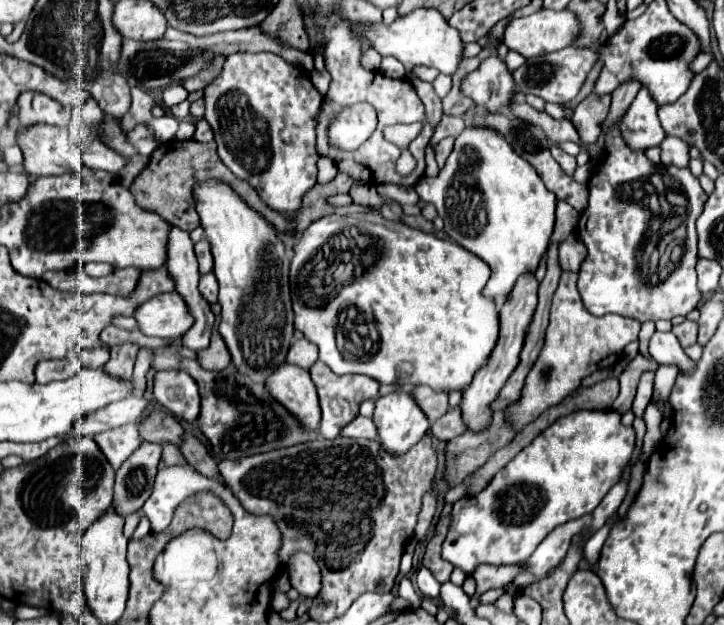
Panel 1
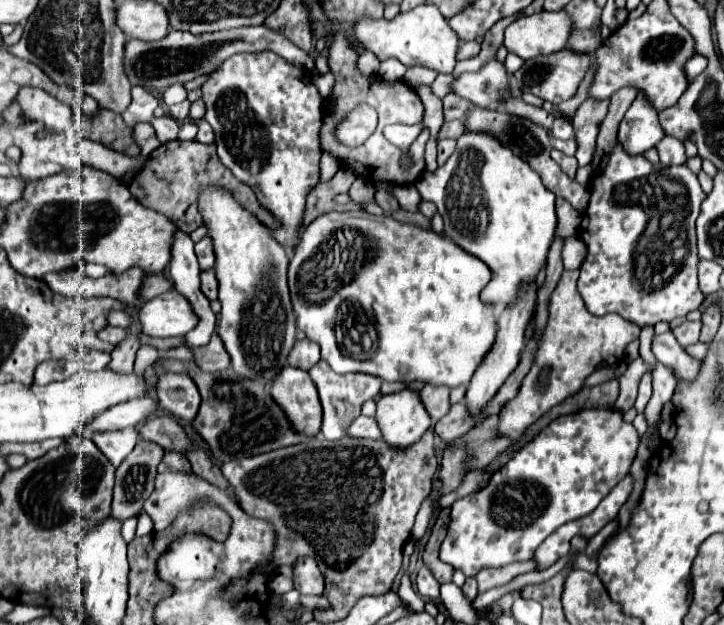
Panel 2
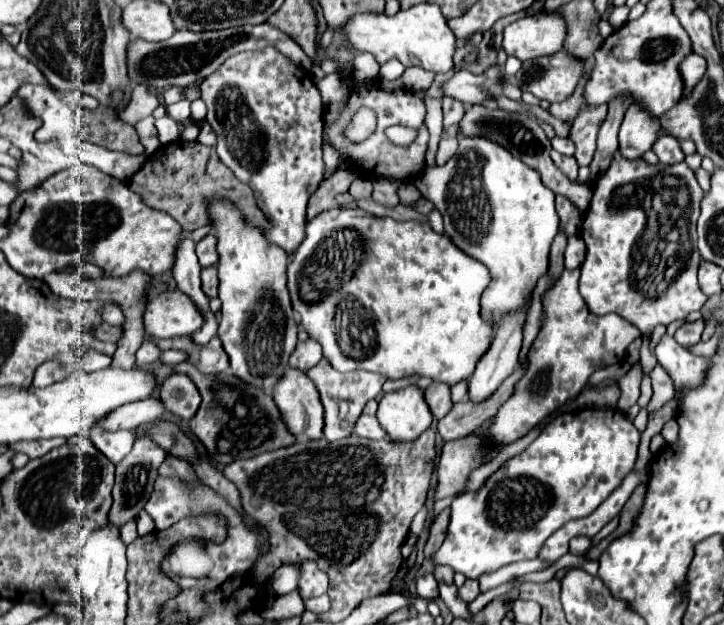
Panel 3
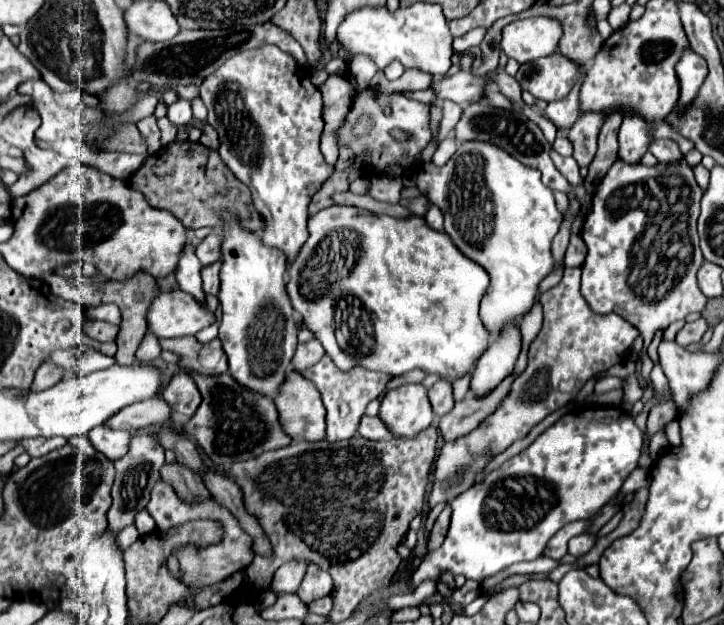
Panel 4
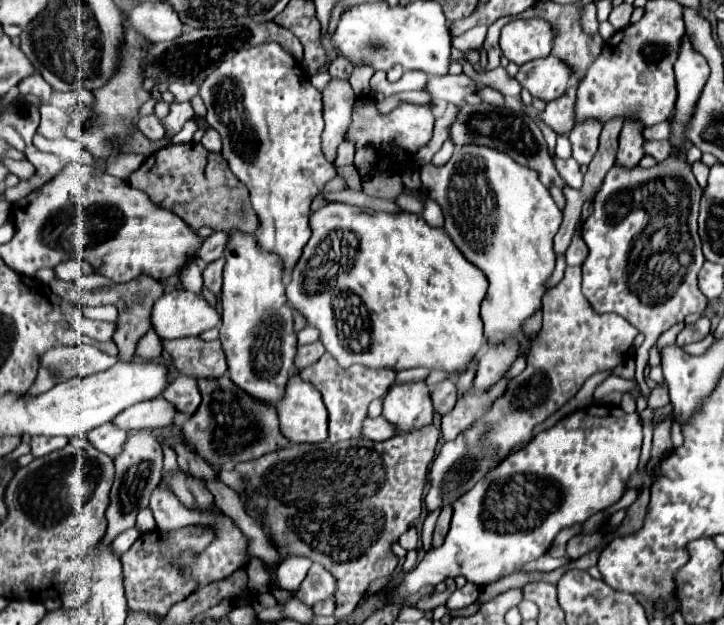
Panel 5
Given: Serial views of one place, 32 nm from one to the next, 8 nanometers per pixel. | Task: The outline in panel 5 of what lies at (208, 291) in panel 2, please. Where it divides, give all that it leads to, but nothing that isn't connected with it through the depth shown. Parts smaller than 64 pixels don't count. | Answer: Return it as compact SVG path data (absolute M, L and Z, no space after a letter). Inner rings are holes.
M224 258L208 264L202 270L202 278L204 278L204 288L208 288L214 296L220 296L220 288L222 288L222 268L224 268Z

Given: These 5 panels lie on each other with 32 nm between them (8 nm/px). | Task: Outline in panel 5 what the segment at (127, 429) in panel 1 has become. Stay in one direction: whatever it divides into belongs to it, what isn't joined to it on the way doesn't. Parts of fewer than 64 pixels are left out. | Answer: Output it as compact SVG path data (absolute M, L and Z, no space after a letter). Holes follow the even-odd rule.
M104 424L104 426L94 428L92 432L88 432L88 440L100 452L108 454L110 458L116 458L122 452L122 448L128 440L128 432L112 426L112 424Z

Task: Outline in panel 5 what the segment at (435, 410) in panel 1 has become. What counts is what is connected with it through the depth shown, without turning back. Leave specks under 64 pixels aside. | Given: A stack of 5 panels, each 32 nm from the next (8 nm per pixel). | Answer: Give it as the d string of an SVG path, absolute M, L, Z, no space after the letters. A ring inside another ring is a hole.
M442 380L438 382L432 392L430 392L430 398L432 398L432 404L434 404L434 410L444 416L448 414L454 404L456 404L456 386L452 380Z

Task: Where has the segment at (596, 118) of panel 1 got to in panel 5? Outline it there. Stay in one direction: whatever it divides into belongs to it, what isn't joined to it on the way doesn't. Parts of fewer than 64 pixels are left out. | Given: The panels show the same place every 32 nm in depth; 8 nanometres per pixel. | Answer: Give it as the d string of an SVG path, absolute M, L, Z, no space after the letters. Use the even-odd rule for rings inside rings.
M584 120L578 122L572 132L568 134L570 142L572 142L572 158L576 160L580 166L588 166L590 160L596 154L598 148L598 136L602 130L602 122L600 120Z

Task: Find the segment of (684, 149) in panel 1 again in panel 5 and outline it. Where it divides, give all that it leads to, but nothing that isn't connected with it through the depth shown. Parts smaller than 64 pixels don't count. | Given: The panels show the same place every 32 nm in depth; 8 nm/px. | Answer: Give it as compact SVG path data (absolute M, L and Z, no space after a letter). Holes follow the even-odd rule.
M650 140L646 144L646 154L652 154L658 162L664 162L670 156L676 156L678 150L672 146L670 140Z

